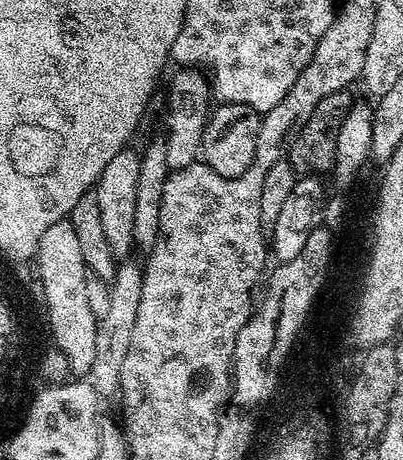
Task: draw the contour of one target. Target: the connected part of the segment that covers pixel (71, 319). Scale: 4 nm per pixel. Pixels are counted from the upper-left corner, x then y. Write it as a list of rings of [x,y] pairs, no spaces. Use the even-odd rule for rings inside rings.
[[[69,220],[49,224],[49,228],[45,228],[33,262],[39,265],[37,274],[46,283],[45,300],[53,346],[65,354],[72,375],[90,375],[96,359],[98,321],[93,316],[93,308],[89,308],[89,296],[85,292],[89,277],[85,256],[81,256],[77,232],[73,232],[73,224]]]

